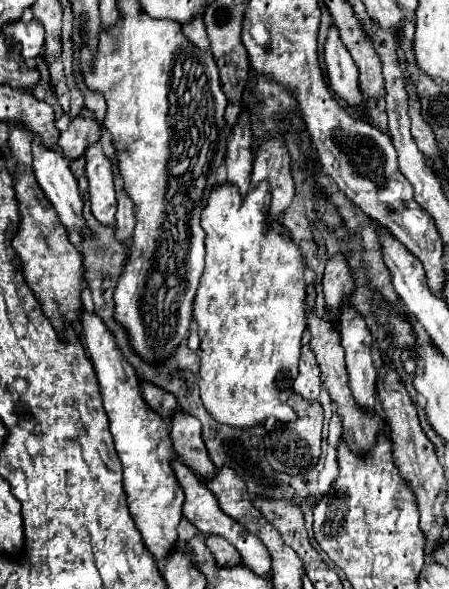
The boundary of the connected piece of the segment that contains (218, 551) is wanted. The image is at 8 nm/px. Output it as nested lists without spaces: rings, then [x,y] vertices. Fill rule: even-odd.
[[[209,536],[205,544],[207,544],[207,548],[213,552],[219,568],[241,566],[241,556],[239,556],[239,552],[237,552],[225,538],[221,538],[221,536]]]

